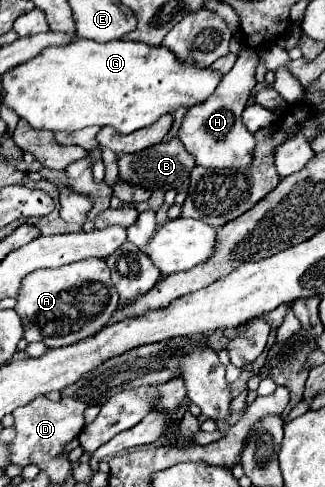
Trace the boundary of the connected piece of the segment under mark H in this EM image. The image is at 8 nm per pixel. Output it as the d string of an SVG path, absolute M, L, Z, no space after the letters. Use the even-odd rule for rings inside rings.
M244 47L234 67L220 79L220 85L216 87L216 91L206 101L186 111L180 131L178 131L178 139L196 157L198 165L204 165L210 169L240 169L252 163L256 141L252 133L244 129L240 115L246 107L246 101L252 89L256 87L256 77L254 77L256 63L258 63L256 55L258 55L256 51L252 51L250 47Z

